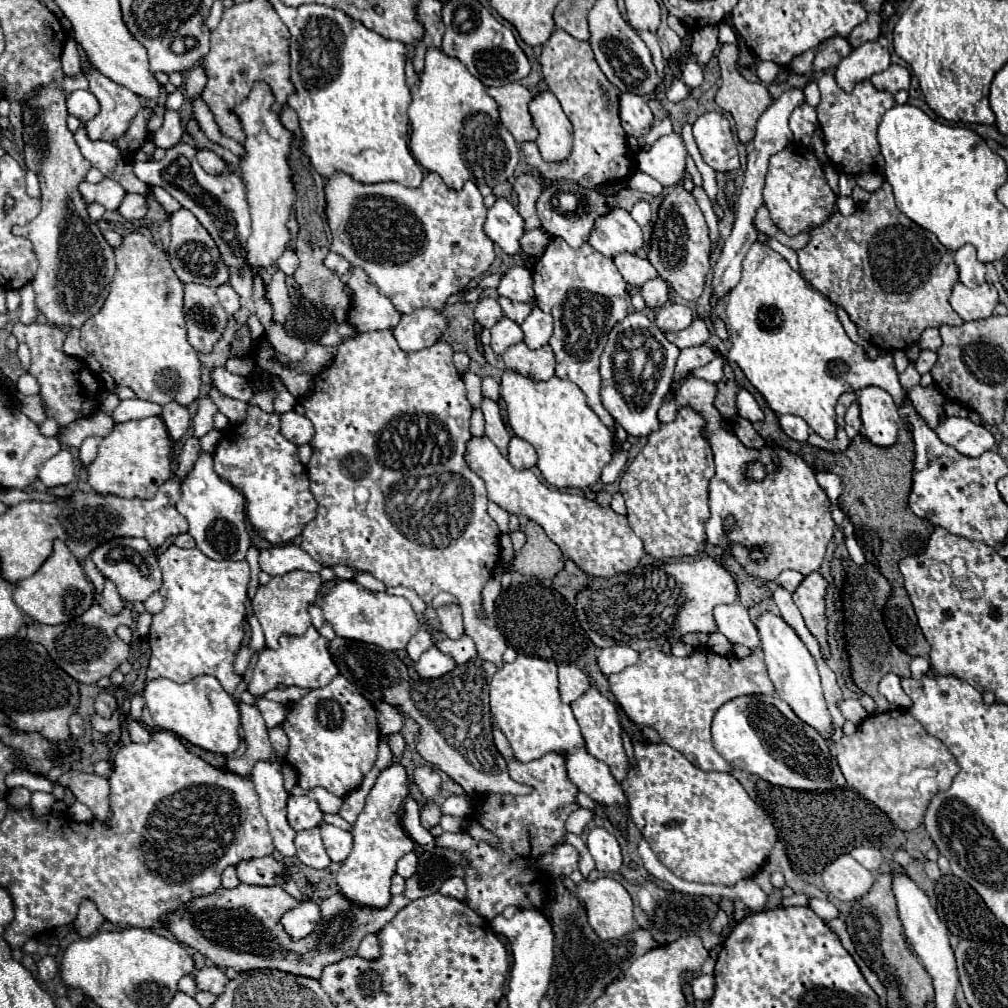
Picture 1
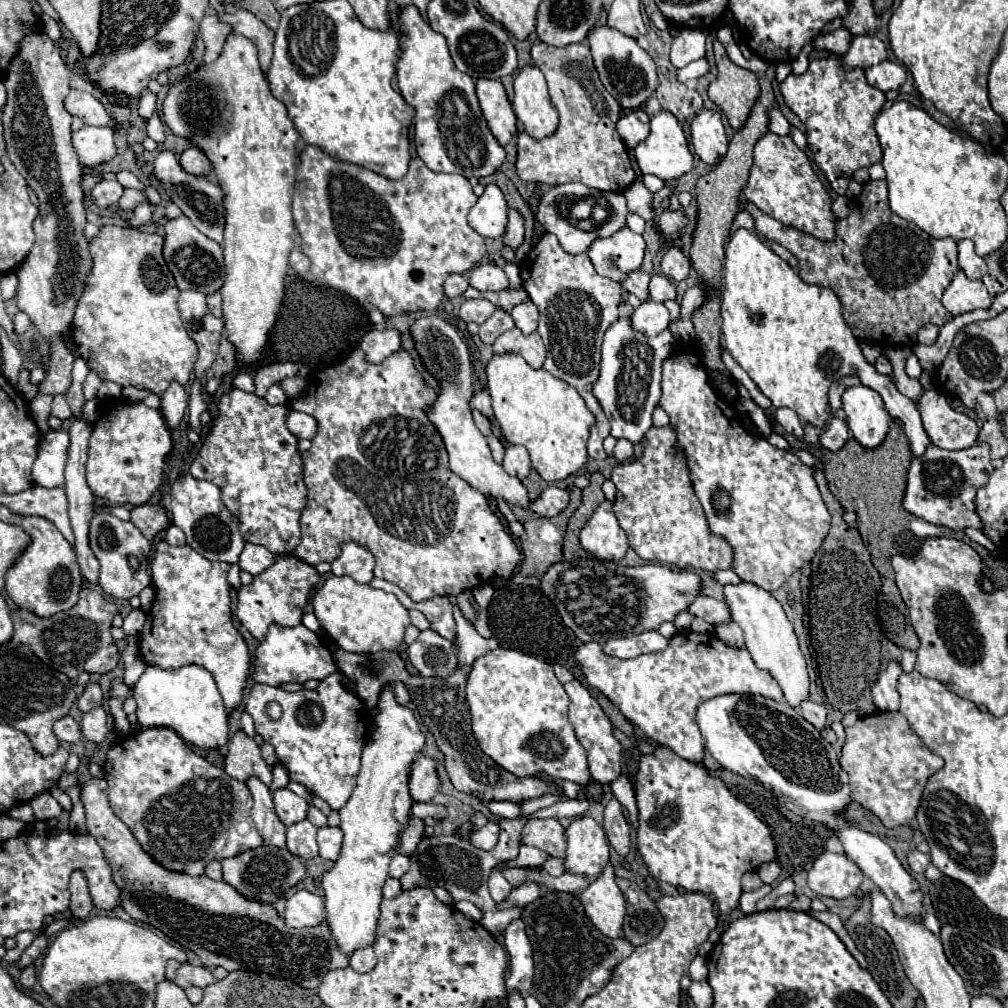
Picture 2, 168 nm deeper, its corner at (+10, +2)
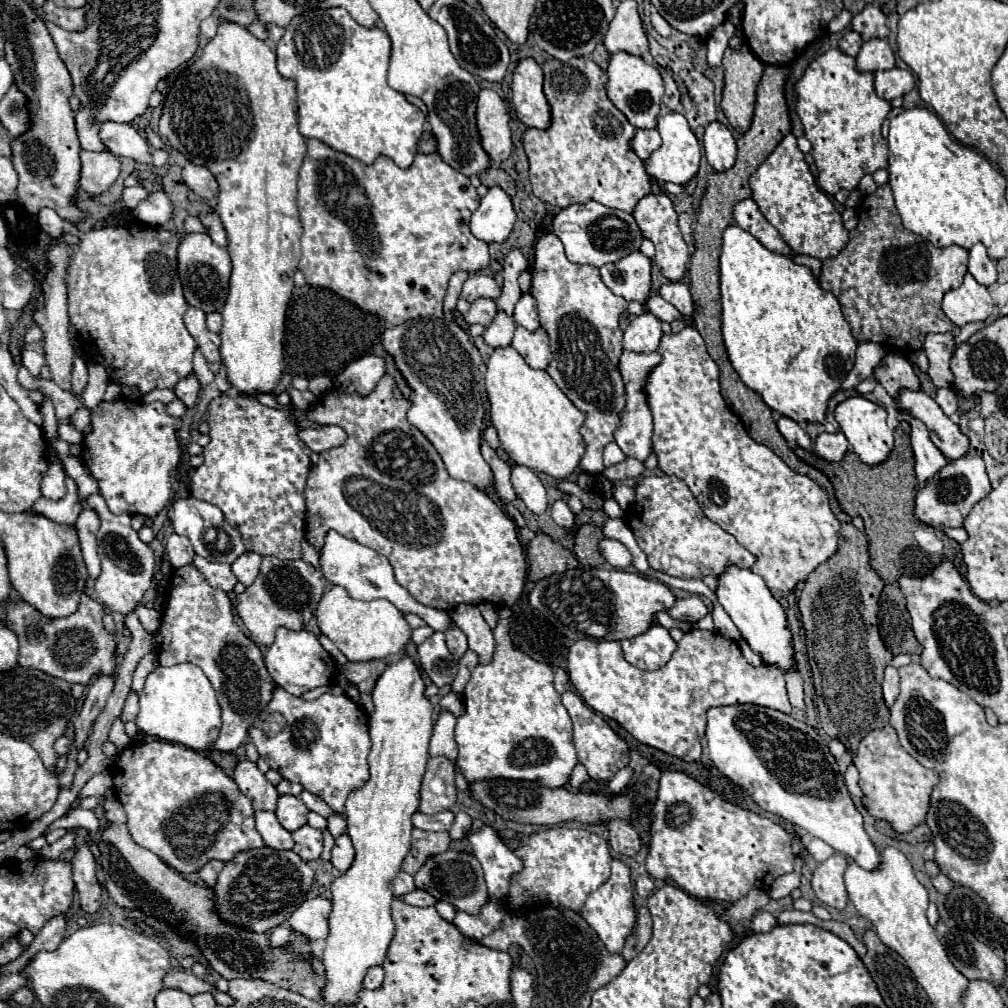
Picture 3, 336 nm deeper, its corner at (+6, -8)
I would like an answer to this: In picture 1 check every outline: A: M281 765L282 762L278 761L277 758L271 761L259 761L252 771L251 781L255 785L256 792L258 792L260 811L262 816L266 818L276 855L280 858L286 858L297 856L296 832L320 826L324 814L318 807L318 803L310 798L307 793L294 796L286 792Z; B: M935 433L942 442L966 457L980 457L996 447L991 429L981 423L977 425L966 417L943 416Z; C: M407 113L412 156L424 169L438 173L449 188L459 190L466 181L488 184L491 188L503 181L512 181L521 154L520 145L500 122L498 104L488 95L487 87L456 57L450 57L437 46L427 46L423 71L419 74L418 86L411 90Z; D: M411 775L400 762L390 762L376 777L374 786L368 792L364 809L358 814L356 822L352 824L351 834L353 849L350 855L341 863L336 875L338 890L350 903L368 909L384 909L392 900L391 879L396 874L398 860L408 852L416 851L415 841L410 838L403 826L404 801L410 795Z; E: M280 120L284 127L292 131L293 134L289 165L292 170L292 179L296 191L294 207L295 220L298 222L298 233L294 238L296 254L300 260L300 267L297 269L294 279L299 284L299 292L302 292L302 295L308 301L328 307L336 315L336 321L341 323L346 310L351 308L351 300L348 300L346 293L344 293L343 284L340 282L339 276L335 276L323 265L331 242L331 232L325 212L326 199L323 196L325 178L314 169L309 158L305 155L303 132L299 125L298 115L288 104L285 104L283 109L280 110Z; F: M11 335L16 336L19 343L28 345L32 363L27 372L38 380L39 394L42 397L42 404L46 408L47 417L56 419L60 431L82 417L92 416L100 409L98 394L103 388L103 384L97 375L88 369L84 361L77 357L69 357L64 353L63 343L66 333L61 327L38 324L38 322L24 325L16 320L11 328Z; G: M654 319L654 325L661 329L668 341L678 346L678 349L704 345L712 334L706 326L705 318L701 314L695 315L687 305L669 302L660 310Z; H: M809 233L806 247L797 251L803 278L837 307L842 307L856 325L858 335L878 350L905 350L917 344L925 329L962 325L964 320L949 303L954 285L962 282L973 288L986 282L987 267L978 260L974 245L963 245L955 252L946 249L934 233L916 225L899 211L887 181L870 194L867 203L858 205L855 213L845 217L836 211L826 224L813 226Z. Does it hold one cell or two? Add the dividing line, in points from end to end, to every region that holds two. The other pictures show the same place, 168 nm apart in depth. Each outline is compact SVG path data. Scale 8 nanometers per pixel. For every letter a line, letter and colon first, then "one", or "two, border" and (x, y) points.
A: two, border (289, 794), (286, 802), (286, 819), (297, 831)
B: one
C: one
D: one
E: one
F: one
G: two, border (695, 315), (684, 328), (669, 331), (665, 334)
H: two, border (953, 252), (952, 258), (958, 269), (959, 281)

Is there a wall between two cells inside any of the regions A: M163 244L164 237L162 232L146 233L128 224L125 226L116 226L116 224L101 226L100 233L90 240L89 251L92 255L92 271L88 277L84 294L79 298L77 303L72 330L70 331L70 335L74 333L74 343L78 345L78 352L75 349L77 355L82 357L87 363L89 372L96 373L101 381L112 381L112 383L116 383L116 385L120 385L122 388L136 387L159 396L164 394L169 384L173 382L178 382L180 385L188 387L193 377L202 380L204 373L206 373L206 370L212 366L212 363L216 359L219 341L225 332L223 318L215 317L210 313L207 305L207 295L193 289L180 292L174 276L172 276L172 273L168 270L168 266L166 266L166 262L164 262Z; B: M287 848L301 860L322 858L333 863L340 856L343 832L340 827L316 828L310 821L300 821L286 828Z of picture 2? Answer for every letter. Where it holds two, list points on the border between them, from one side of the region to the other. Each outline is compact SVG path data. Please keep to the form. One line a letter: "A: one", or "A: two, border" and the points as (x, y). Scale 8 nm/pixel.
A: two, border (180, 292), (177, 307), (182, 326), (197, 348), (192, 369), (194, 376)
B: two, border (317, 828), (316, 842), (318, 856)

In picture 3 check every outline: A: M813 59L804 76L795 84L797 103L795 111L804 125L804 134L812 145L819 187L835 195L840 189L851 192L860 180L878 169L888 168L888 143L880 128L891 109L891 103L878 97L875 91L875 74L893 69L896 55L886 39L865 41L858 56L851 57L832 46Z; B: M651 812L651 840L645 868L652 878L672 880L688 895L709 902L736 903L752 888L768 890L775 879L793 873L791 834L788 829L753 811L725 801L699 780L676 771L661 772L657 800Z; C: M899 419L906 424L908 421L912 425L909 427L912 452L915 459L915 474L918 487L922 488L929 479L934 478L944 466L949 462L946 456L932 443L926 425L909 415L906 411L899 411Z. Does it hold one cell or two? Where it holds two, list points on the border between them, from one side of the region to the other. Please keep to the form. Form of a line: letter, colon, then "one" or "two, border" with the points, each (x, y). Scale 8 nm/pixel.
A: two, border (855, 58), (855, 66), (859, 70), (867, 70), (874, 74)
B: one
C: one

